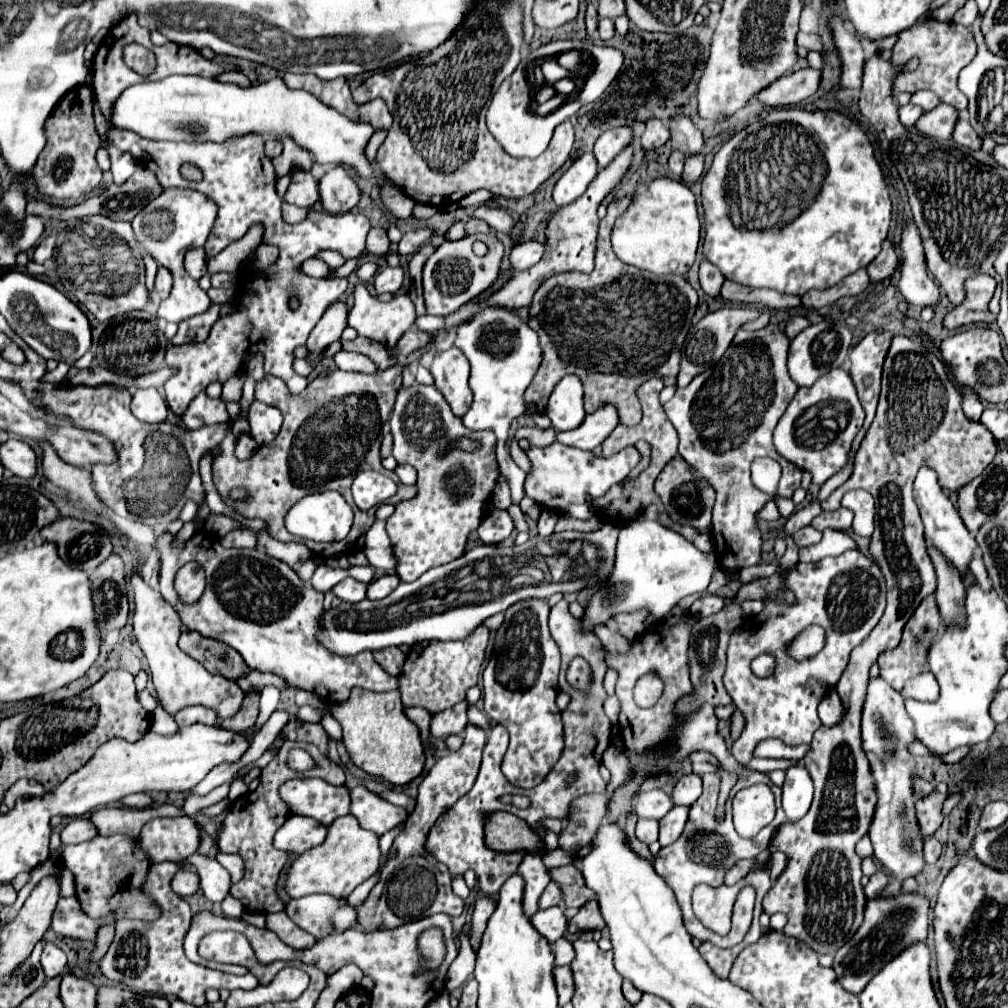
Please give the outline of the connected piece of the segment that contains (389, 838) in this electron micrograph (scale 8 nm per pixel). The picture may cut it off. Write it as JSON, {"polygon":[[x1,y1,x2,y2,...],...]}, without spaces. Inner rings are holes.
{"polygon":[[401,824,396,828,394,828,393,830,391,830,390,832,385,833,379,838,379,846,380,846,382,856,385,856,385,854,389,852,394,839,403,830,404,826,405,824]]}

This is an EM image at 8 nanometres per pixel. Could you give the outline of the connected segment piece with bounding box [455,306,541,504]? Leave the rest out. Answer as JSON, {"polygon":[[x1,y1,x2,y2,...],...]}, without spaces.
{"polygon":[[485,306,469,320,455,324,455,346,463,350,471,364,469,388,473,392,473,404,469,412,463,416,463,424,469,430,491,430,497,436,495,452,501,476,509,480,513,504,519,504,519,500,523,498,525,472,513,462,505,446,509,440,509,428,513,420,527,414,523,394,541,364,539,336,517,316,515,310]]}

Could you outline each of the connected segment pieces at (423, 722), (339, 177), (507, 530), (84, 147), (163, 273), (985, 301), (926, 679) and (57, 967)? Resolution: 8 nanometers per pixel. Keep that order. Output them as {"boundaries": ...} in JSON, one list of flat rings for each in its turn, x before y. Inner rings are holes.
{"boundaries":[[[420,707,405,708,405,714,419,726,423,746,429,746,429,710]],[[341,166,325,172,325,176,319,180,319,192,323,208,331,214,353,210,361,198,361,190,355,178,349,174,347,168]],[[491,508,485,514,485,520,477,532,485,544,499,544,511,536,511,530,515,530,515,524,513,524,509,512]],[[85,84,71,90,55,108,55,112,47,118,47,146,41,152,33,178,37,182,39,192,49,194,53,198,81,198,89,194,101,182,101,168,97,166,95,152,101,146,101,136,97,136,93,120,93,96,85,98],[89,106,89,108,87,108],[91,122,91,124,87,124]],[[159,268,157,280,155,280,155,290,159,292,159,296,161,296,161,298,167,298,172,285,173,280,171,280,171,272,165,270,165,268]],[[977,274,965,282,967,298,963,304,953,308,943,320,945,328,955,330,967,324,979,324,979,322,995,322,995,316,989,312,989,300,995,292,995,280,987,274]],[[923,672,915,678,911,678,905,688,903,688,903,696,905,698,915,698,915,700,921,700,921,702,933,702,937,700,937,680,931,672]],[[47,942,45,950,41,954,41,966,43,966,43,972,47,974,47,978,53,978,53,976,65,972,67,956,59,946,55,946,53,942]]]}

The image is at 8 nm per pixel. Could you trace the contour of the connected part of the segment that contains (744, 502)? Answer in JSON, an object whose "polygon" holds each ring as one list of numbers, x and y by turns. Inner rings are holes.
{"polygon":[[771,322,755,332,739,330,725,356,709,372,693,378,687,388,677,388,675,396,663,406,679,434,679,454,695,466,717,492,713,540,721,568,727,572,737,572,761,562,757,512,775,496,791,498,801,486,801,470,777,456,773,448,773,428,797,392,797,384,787,372,789,342,783,330],[757,456,775,458,783,468,775,496,755,488,749,478,749,466]]}

